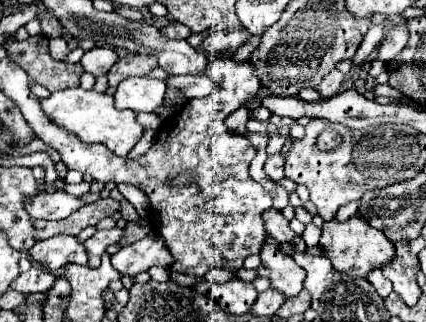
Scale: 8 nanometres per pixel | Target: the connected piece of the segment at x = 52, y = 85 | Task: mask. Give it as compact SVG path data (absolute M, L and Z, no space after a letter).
M43 34L29 36L27 40L19 42L17 52L19 52L19 62L23 64L21 68L37 84L45 86L49 92L79 86L79 76L83 72L81 64L67 66L65 62L53 60L49 56L49 44L47 42L49 42L49 38Z

